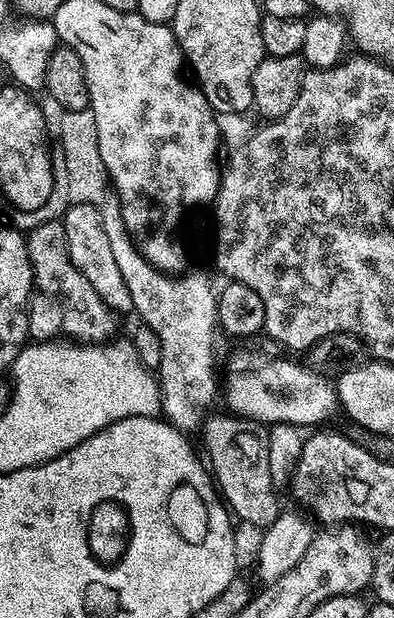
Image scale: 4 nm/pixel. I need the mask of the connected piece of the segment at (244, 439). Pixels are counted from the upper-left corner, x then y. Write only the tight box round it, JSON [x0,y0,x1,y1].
[202,415,282,529]

